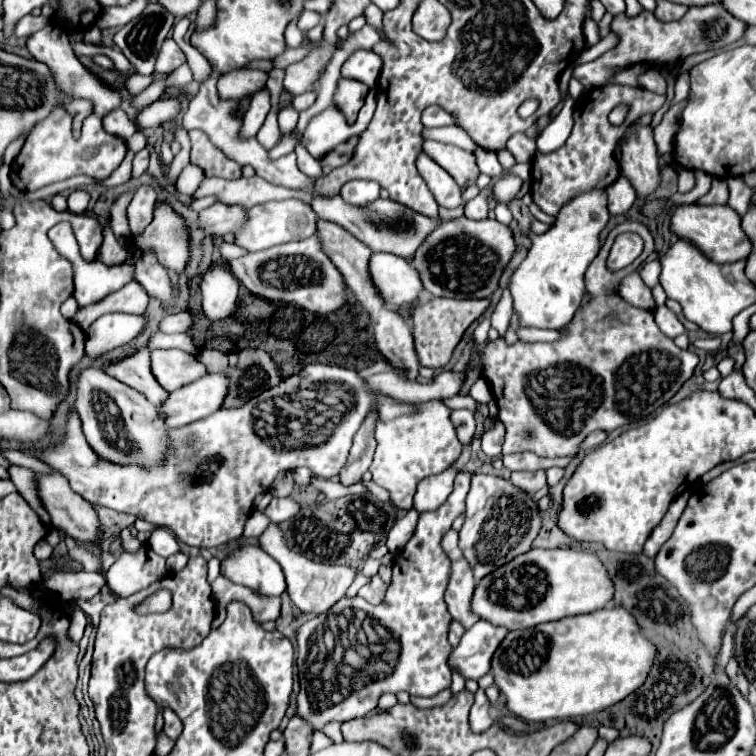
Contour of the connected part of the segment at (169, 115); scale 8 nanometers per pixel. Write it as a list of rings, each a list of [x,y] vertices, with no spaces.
[[[176,98],[156,100],[140,112],[138,124],[140,124],[140,128],[156,128],[156,126],[176,120],[178,114],[180,114],[180,102]]]

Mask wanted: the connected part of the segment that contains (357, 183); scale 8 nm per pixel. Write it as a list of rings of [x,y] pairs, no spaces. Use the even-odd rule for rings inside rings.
[[[350,180],[342,186],[342,194],[346,196],[344,200],[348,204],[368,204],[372,200],[378,198],[380,194],[380,184],[376,182],[370,182],[370,180]]]

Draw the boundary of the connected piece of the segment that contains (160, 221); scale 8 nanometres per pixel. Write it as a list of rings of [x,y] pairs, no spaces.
[[[168,202],[156,204],[152,222],[132,244],[140,252],[154,252],[158,262],[176,274],[182,274],[190,262],[190,230]]]

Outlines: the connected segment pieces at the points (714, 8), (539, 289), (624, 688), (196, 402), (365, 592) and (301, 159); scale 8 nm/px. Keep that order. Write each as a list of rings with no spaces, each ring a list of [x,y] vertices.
[[[710,4],[710,6],[690,6],[688,12],[674,22],[660,22],[648,10],[642,10],[634,18],[626,14],[618,14],[610,22],[610,32],[614,32],[620,38],[618,44],[606,54],[602,54],[600,58],[596,58],[594,62],[574,68],[572,76],[576,76],[586,88],[604,86],[620,70],[630,68],[634,64],[650,62],[656,66],[674,66],[676,62],[682,62],[690,54],[706,52],[710,48],[722,50],[728,44],[742,38],[742,32],[746,32],[746,24],[742,24],[742,20],[738,20],[736,16],[730,16],[730,12],[722,8],[722,4]]]
[[[590,190],[562,206],[562,210],[556,214],[554,226],[548,232],[532,238],[532,248],[510,282],[520,326],[560,330],[570,324],[586,290],[584,272],[600,250],[598,234],[606,226],[608,218],[606,192]]]
[[[610,606],[592,614],[570,616],[558,622],[510,632],[494,654],[492,674],[496,686],[506,696],[506,706],[518,718],[526,722],[568,720],[606,710],[630,696],[630,692],[636,692],[646,682],[646,676],[654,666],[654,656],[658,656],[658,650],[646,640],[634,616],[622,606]]]
[[[206,374],[204,378],[170,392],[162,412],[170,428],[182,428],[202,420],[222,408],[228,392],[226,374]]]
[[[376,574],[376,576],[370,578],[370,582],[368,582],[364,588],[360,588],[358,596],[362,596],[364,600],[368,600],[370,604],[380,604],[380,602],[384,600],[386,588],[388,588],[388,584]]]
[[[302,144],[296,146],[296,156],[298,156],[298,168],[310,176],[310,178],[324,178],[324,172],[322,172],[322,164],[318,160],[314,160],[312,156],[306,154],[306,150],[302,148]]]

